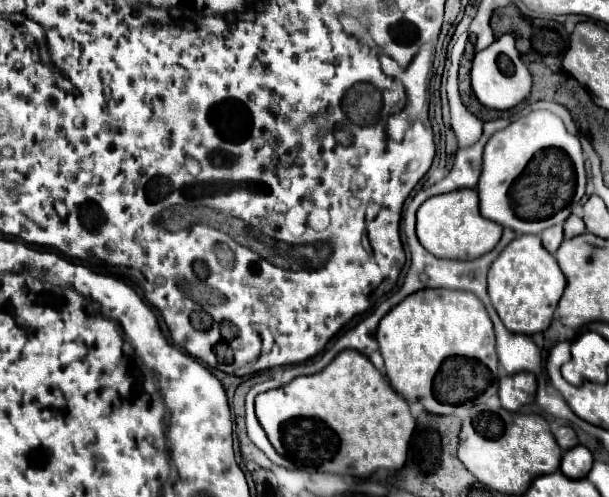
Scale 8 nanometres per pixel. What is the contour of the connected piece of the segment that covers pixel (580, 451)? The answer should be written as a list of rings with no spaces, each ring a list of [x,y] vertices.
[[[576,445],[574,449],[566,451],[560,463],[560,471],[570,479],[582,479],[592,469],[592,453],[584,445]]]

